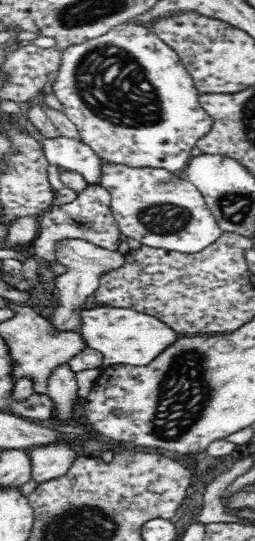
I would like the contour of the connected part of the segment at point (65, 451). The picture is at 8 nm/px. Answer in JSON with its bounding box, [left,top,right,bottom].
[30,441,79,484]

